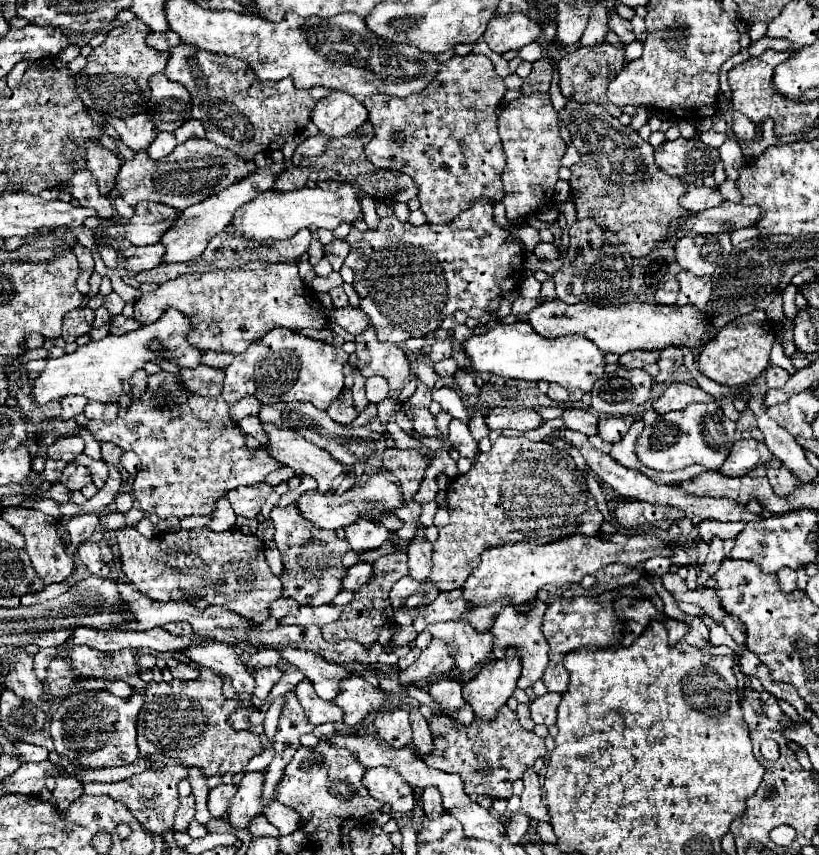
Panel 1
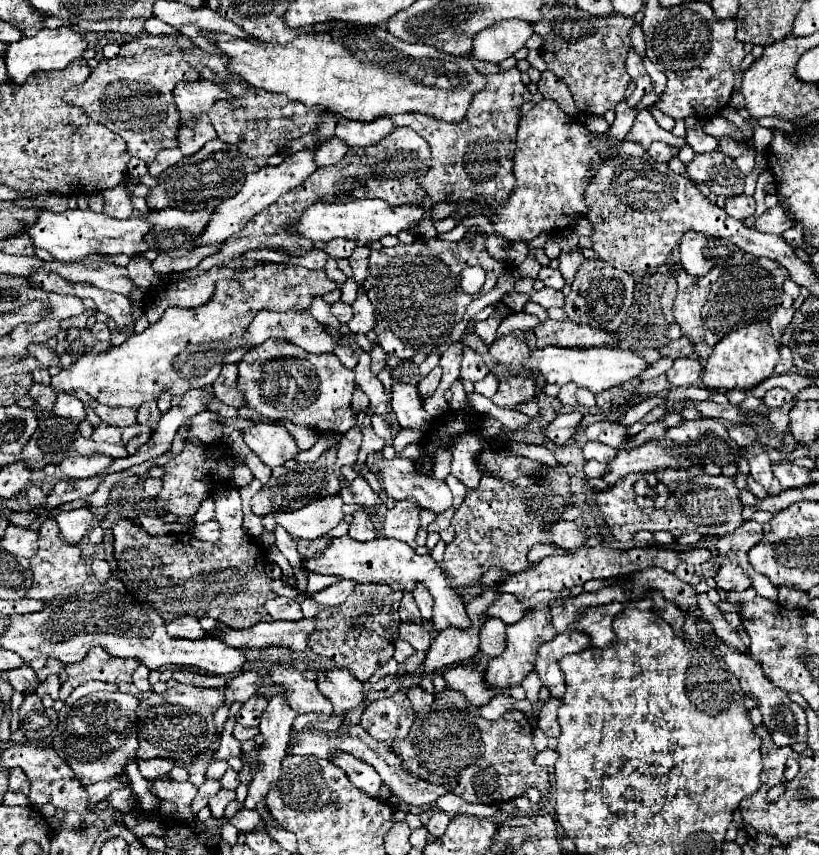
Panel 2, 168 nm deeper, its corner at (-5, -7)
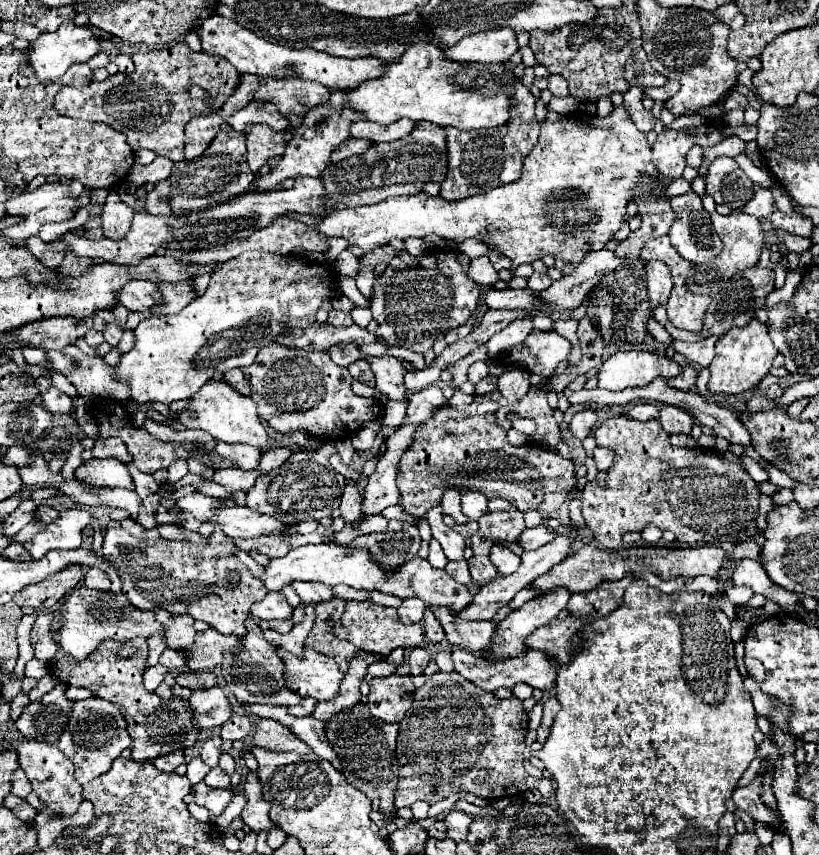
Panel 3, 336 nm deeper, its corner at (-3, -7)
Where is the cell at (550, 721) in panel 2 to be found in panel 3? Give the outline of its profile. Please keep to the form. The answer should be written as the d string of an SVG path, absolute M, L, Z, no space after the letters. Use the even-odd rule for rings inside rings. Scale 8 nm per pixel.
M548 697L546 703L544 703L544 717L542 717L542 723L538 727L538 743L544 743L546 741L548 731L552 727L552 723L554 723L554 717L556 717L558 711L560 711L558 699L556 697Z

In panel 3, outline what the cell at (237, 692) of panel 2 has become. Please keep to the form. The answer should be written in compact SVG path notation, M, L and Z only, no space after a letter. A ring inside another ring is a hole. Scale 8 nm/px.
M220 687L192 691L188 707L196 729L222 727L232 715L232 705L228 703L228 697L222 693Z

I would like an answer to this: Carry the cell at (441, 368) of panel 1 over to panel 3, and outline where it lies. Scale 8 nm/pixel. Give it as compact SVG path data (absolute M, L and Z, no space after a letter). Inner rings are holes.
M456 389L456 395L454 395L448 403L450 403L450 407L454 407L454 409L466 409L472 401L474 401L474 395L466 395L466 393L462 393L460 389Z

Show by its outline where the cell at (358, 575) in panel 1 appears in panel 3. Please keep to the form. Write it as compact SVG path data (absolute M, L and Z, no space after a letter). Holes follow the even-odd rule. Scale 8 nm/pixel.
M292 581L290 587L298 593L302 601L330 601L332 599L332 589L324 587L324 583L304 583L304 581Z

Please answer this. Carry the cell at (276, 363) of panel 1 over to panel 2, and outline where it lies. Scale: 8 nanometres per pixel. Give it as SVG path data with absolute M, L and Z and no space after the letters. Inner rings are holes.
M282 341L282 345L280 345L282 351L278 351L278 345L274 345L274 347L276 347L276 355L272 355L270 349L254 349L254 351L246 353L244 359L238 363L238 369L240 369L240 375L238 375L238 391L244 395L242 413L250 413L250 417L266 417L266 419L272 419L272 421L274 421L274 419L288 419L288 421L292 421L292 423L296 423L296 425L314 427L314 429L324 431L324 433L346 433L350 427L354 427L354 423L356 423L356 421L354 421L356 413L350 409L352 393L354 393L354 389L356 389L356 385L354 385L354 371L348 369L348 367L344 367L344 365L338 361L338 357L336 357L334 353L322 353L322 355L308 353L308 351L304 351L302 347L296 347L296 345L288 343L288 341Z

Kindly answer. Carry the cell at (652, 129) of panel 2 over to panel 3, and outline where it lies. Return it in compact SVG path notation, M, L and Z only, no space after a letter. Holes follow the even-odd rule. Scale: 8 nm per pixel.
M618 105L608 117L570 113L560 115L548 111L546 121L540 125L540 139L532 149L532 155L524 159L522 175L518 181L496 187L484 195L474 195L460 201L446 201L442 197L430 197L424 191L412 197L390 197L376 205L364 205L354 209L338 209L330 217L322 219L320 231L326 237L344 237L348 251L356 257L368 255L372 249L386 245L390 239L426 237L430 233L462 243L464 239L480 239L484 245L494 247L498 253L512 259L512 265L534 263L544 255L560 257L568 265L578 265L586 253L606 249L606 243L614 239L614 233L628 221L628 203L634 199L634 187L642 183L642 175L658 179L658 169L652 163L650 145L646 135L640 133L634 121L628 117L626 107Z

